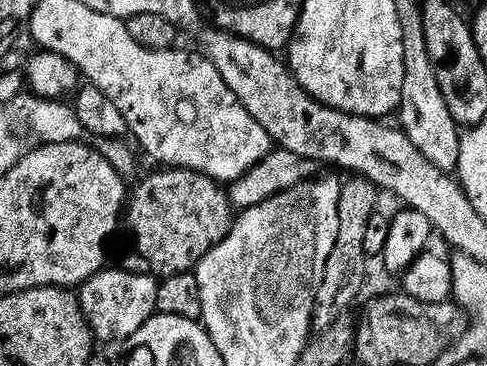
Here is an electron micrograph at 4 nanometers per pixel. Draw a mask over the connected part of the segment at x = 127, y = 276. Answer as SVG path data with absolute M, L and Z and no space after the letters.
M104 269L86 281L79 291L81 309L98 339L131 339L157 311L160 282L149 273Z

